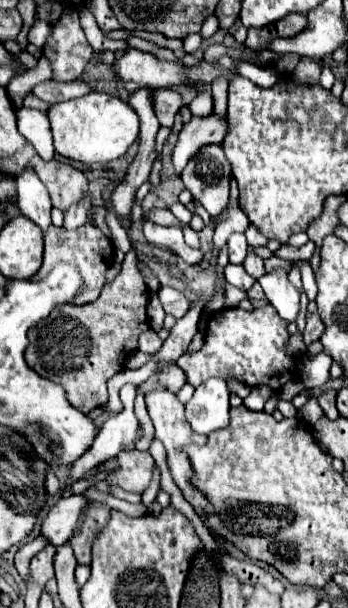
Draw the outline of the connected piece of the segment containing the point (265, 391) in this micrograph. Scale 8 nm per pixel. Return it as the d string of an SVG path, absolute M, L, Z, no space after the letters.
M257 386L257 388L253 388L251 394L243 400L243 404L245 404L247 408L251 408L251 410L263 410L263 404L267 402L267 398L269 398L271 394L273 394L271 388L267 388L267 386Z

